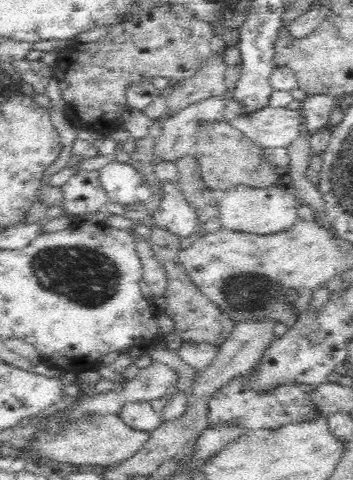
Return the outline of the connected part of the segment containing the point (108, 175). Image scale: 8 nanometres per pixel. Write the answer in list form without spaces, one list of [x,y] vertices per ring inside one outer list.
[[[117,161],[106,164],[100,169],[100,180],[113,203],[126,206],[149,197],[147,182],[130,164]]]

